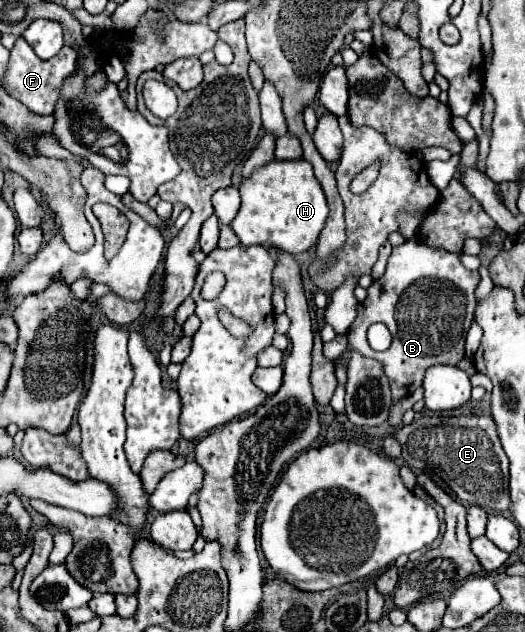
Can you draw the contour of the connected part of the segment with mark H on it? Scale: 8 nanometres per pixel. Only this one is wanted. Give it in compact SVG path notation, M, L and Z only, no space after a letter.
M304 159L272 161L268 167L260 167L250 179L242 181L240 195L242 207L230 227L242 245L276 245L282 251L298 255L318 243L328 217L328 203L314 179L310 163Z

